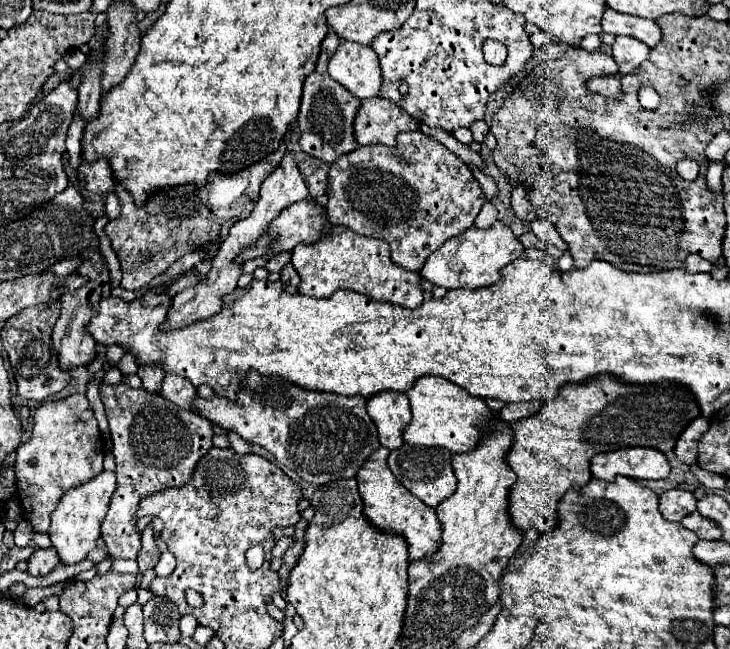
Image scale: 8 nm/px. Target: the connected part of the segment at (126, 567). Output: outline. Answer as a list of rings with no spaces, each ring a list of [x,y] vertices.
[[[112,558],[112,572],[120,572],[120,574],[138,574],[138,562],[136,562],[136,560]]]

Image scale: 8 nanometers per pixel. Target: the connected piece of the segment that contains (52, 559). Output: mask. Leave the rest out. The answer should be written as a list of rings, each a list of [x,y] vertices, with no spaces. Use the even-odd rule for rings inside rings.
[[[36,548],[34,554],[28,560],[28,574],[30,576],[46,576],[58,564],[60,564],[60,558],[58,558],[58,554],[52,548],[46,548],[46,550]]]

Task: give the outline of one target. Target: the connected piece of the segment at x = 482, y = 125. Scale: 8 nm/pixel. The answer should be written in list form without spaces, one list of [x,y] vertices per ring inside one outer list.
[[[478,120],[478,122],[474,122],[472,126],[470,126],[470,132],[472,132],[472,138],[474,138],[474,142],[484,142],[484,138],[486,138],[486,134],[488,134],[488,124],[484,122],[484,120]]]

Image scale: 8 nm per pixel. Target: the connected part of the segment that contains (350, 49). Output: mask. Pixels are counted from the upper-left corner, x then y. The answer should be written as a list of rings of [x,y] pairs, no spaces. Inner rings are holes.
[[[340,42],[340,48],[328,62],[328,74],[358,100],[376,96],[382,86],[382,70],[376,52],[356,42]]]

